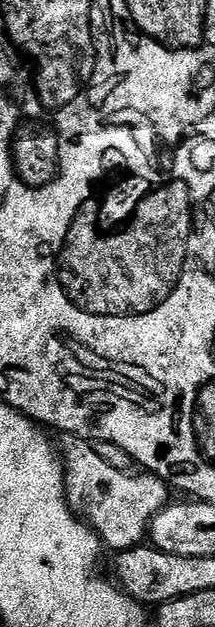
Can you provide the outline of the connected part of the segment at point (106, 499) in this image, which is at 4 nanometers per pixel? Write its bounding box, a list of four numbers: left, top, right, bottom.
[62,438,169,553]

